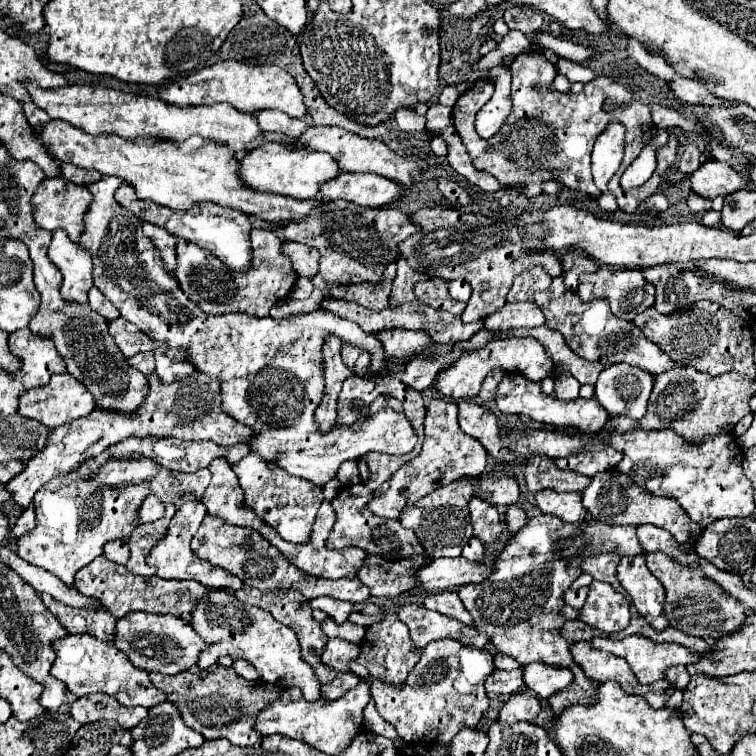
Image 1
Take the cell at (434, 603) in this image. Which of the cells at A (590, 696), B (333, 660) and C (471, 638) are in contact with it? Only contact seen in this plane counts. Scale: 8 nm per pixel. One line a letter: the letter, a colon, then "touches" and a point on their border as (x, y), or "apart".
A: touches (464, 606)
B: apart
C: touches (447, 615)

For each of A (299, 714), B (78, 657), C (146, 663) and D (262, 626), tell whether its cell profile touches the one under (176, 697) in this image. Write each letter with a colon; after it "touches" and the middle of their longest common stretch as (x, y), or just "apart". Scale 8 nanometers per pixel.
A: touches (263, 709)
B: touches (157, 687)
C: touches (167, 673)
D: touches (271, 683)

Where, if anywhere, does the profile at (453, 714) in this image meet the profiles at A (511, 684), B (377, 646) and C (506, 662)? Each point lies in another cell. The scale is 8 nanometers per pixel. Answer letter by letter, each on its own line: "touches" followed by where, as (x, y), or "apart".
A: touches (485, 681)
B: touches (406, 678)
C: touches (493, 663)

